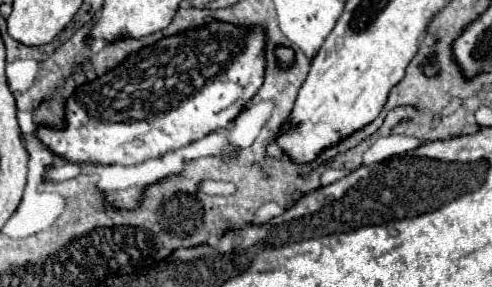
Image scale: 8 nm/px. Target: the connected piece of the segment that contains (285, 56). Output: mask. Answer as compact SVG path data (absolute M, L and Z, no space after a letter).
M279 44L279 46L275 46L275 58L277 58L277 66L279 66L281 70L291 68L291 66L295 64L295 50L289 48L289 46Z

